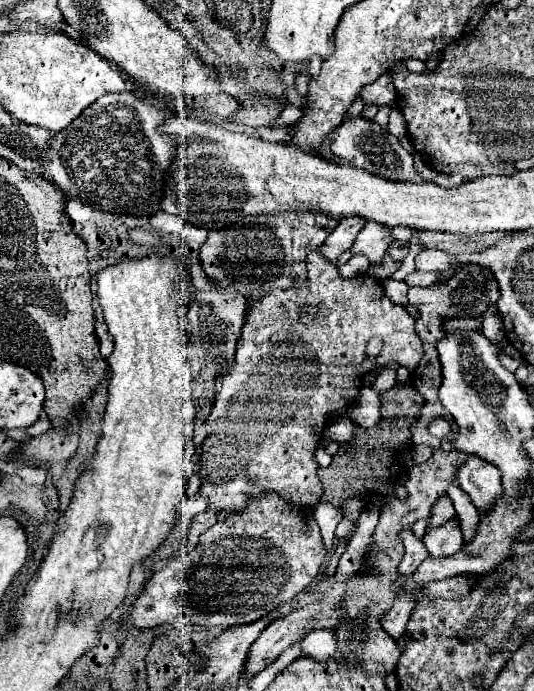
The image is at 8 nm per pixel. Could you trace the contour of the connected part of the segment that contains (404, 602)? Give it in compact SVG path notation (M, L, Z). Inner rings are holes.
M398 599L394 607L382 617L382 629L388 631L394 639L398 639L406 631L406 623L412 613L412 599Z

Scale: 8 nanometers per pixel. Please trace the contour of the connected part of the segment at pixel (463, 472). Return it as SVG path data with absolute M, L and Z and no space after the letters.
M470 455L460 467L458 483L470 495L476 509L480 509L482 513L492 511L492 505L504 493L498 467L486 463L484 459L478 459L476 455Z

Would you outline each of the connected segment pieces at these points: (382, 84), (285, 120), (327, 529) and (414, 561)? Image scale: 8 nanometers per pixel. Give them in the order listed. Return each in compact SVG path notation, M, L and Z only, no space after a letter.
M380 75L374 83L362 87L360 99L366 105L388 105L394 101L394 89L392 79L388 79L388 75Z
M286 105L284 111L270 123L270 127L282 127L282 125L290 125L294 119L298 119L302 115L302 109L296 105Z
M319 503L315 507L313 515L318 527L320 527L320 531L322 531L324 547L330 551L330 547L334 545L334 529L343 519L342 513L329 503Z
M412 531L402 533L402 541L404 541L405 553L402 563L398 565L398 573L404 577L410 577L418 569L418 565L429 556L429 553L424 543L416 539Z

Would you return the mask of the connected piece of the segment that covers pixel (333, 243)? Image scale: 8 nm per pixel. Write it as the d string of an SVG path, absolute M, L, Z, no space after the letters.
M358 215L354 217L344 217L340 221L340 225L332 231L332 235L328 235L326 243L320 247L320 251L324 251L324 257L332 263L336 263L336 259L350 249L350 245L354 243L358 231L364 227L364 219L360 219Z

